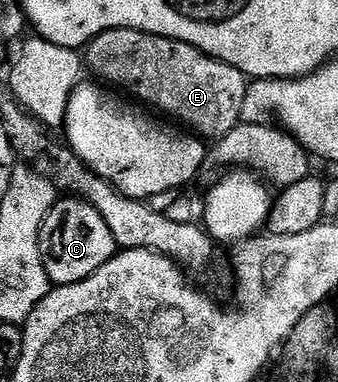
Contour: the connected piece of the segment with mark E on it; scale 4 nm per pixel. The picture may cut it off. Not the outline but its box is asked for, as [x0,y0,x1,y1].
[85,29,249,141]

